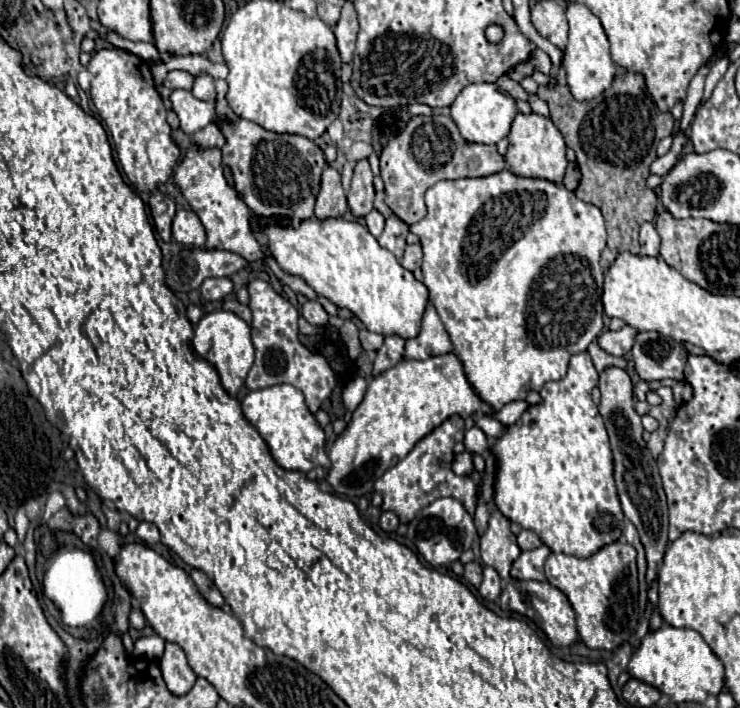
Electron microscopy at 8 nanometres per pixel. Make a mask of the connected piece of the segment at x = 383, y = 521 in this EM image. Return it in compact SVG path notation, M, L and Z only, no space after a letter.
M382 512L382 516L380 516L380 528L384 530L384 532L394 532L396 528L398 528L398 516L394 514L394 512Z

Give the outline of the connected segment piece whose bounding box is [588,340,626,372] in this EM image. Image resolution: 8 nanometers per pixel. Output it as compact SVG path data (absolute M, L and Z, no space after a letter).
M596 340L588 346L588 354L592 356L592 362L594 362L594 366L596 366L598 372L602 372L602 370L608 368L608 366L620 366L620 368L626 366L626 360L624 360L624 358L616 358L616 356L606 354L606 352L596 344Z

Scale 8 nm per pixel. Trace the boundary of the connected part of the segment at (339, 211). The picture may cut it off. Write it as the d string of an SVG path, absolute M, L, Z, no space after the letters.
M326 166L322 172L322 182L320 182L320 192L316 198L316 218L326 220L326 218L338 218L348 210L346 202L346 192L342 190L340 184L340 172L332 166Z

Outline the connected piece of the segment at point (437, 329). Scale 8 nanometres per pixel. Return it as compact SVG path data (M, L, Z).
M432 304L426 306L424 316L422 316L422 326L418 336L410 338L406 342L406 358L416 358L416 360L424 360L428 356L438 356L438 354L446 354L452 350L452 342L450 336L444 328L444 324L440 322L436 310Z

